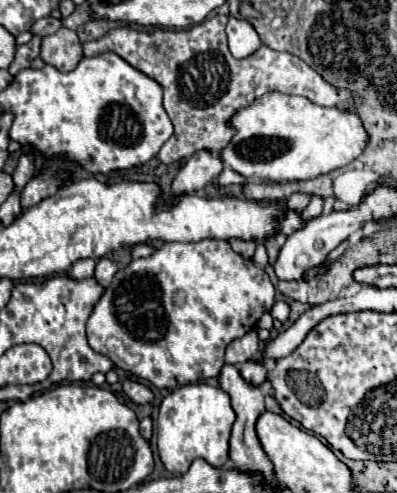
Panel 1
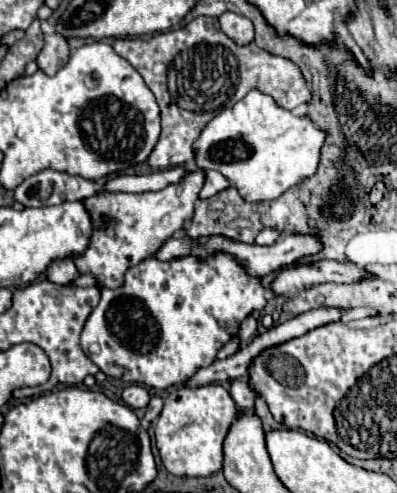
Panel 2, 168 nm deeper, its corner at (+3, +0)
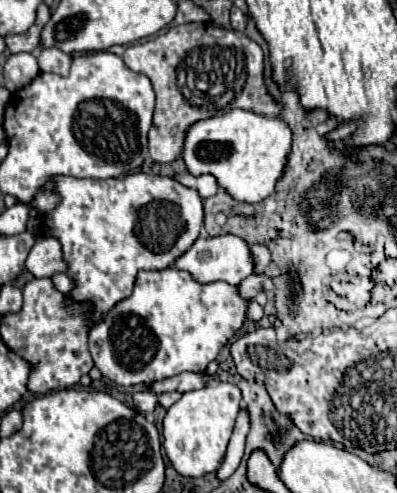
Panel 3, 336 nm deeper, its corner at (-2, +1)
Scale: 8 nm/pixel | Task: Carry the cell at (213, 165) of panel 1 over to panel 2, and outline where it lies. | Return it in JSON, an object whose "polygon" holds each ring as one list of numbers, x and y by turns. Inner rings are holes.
{"polygon":[[187,171,179,183,167,185,161,191,149,191,141,195,133,193,109,193,85,199,85,207,93,215,93,239,89,251,75,261,79,273,91,273,99,279,99,287,119,287,125,271,139,261,147,259,161,247,161,243,181,231,183,221,193,215,193,205,199,199,199,191,205,183,203,171],[101,213,111,217,111,225,103,229]]}

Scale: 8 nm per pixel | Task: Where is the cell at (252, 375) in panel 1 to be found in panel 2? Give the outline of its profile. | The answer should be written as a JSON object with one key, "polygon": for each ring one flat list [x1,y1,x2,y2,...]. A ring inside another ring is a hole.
{"polygon":[[235,379,231,381,231,397,235,399,239,411,251,411,253,401,257,399,257,391,249,385,247,379]]}

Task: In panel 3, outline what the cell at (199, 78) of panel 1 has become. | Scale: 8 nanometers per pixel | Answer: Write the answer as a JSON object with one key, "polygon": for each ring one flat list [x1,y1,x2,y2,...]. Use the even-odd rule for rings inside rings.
{"polygon":[[210,22,174,26,148,42,132,44,122,56,124,64,150,78,156,92,156,110,148,132,148,150,154,162,166,164,182,154,186,130,204,118,228,110,252,110,262,116,278,116,280,106,264,86,262,48,240,32,218,28]]}

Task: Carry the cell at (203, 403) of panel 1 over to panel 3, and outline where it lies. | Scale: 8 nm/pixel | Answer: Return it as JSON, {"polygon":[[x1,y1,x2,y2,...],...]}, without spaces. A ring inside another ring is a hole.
{"polygon":[[212,382,200,390,186,392,164,416,164,450,174,470,182,476,204,476,216,472,222,464,236,416,240,412,242,392,230,382]]}

